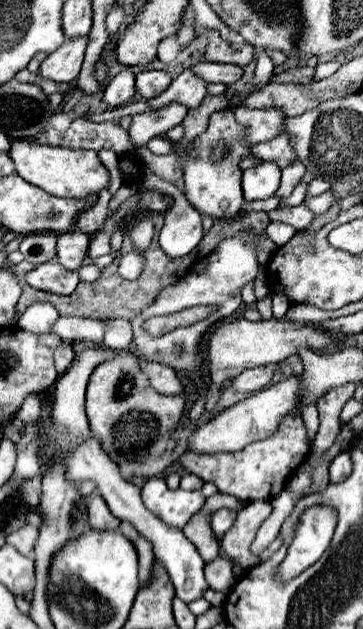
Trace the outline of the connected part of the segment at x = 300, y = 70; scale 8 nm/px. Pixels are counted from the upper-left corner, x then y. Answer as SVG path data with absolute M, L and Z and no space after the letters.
M298 65L298 67L290 67L288 71L284 69L282 73L276 73L272 77L272 81L276 81L276 83L314 83L316 81L314 73L316 71L312 67Z

